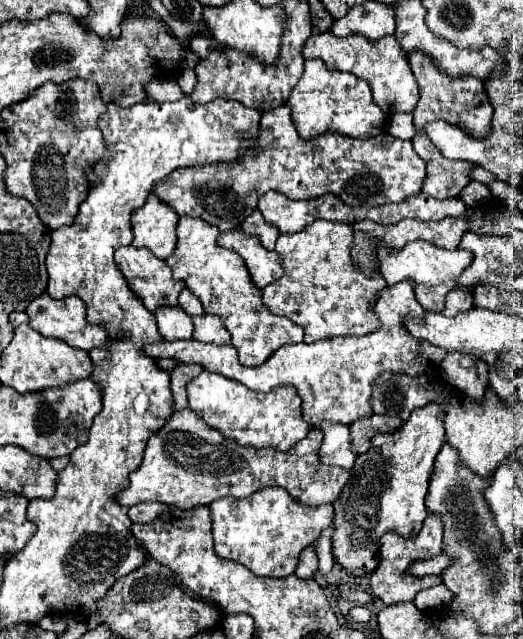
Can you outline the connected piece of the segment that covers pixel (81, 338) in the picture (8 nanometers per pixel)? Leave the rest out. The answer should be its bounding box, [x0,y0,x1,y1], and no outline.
[26,293,110,351]

